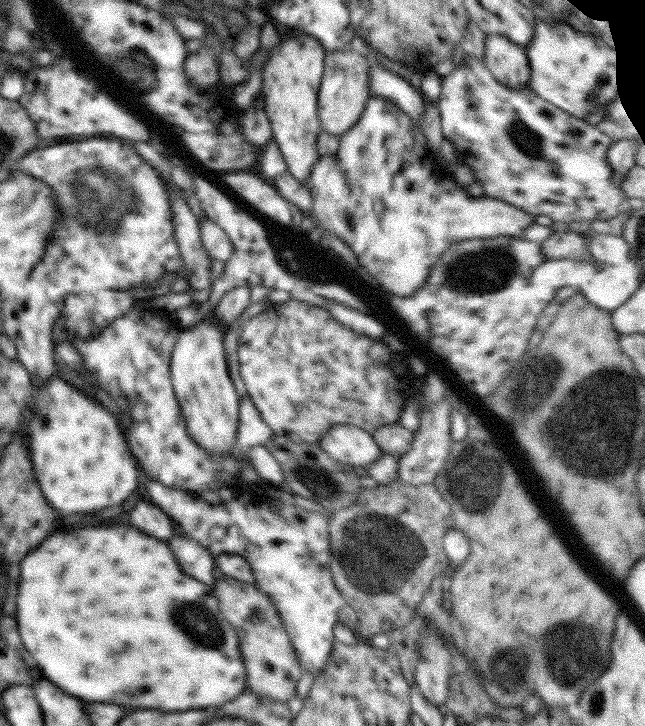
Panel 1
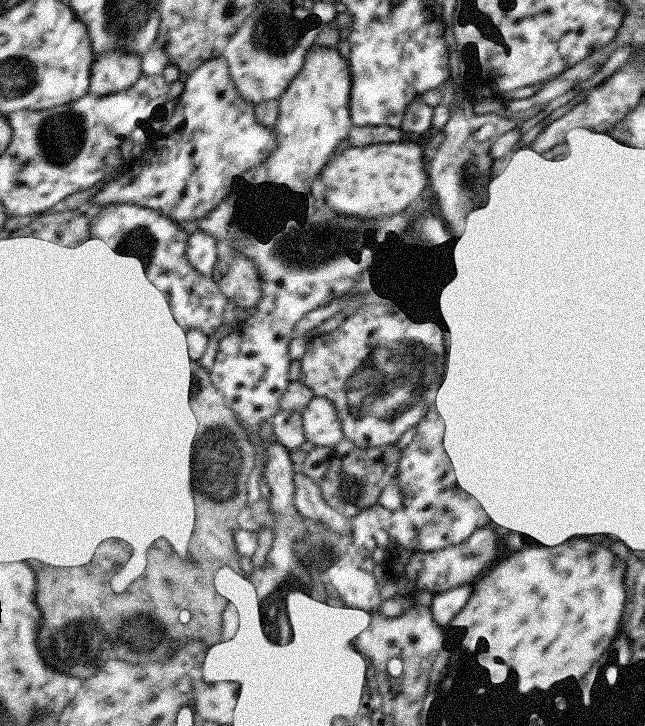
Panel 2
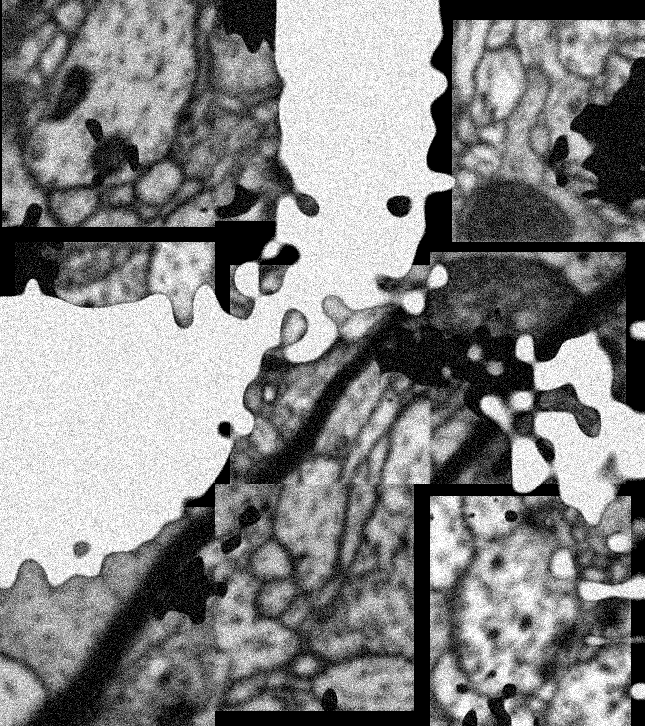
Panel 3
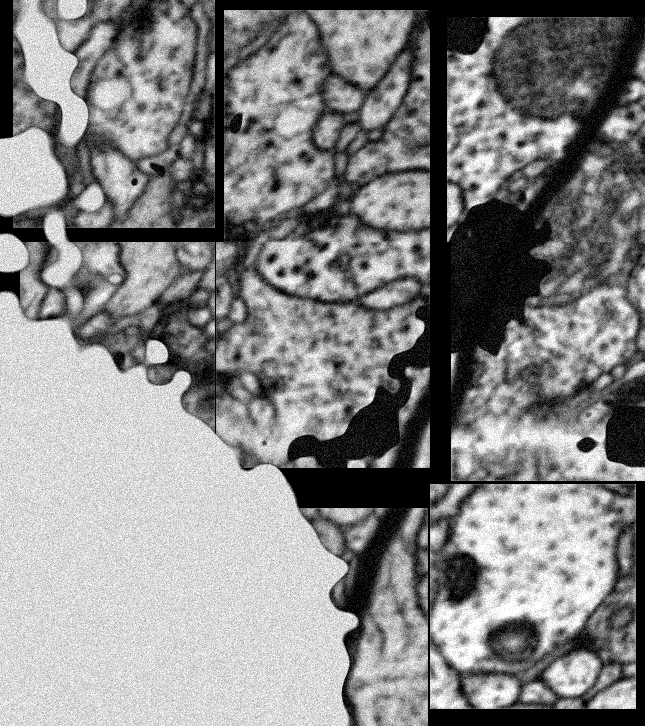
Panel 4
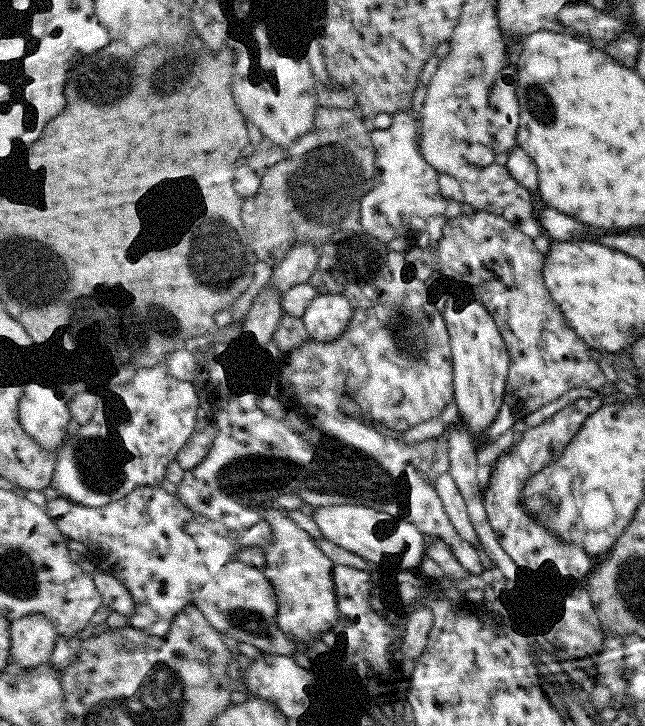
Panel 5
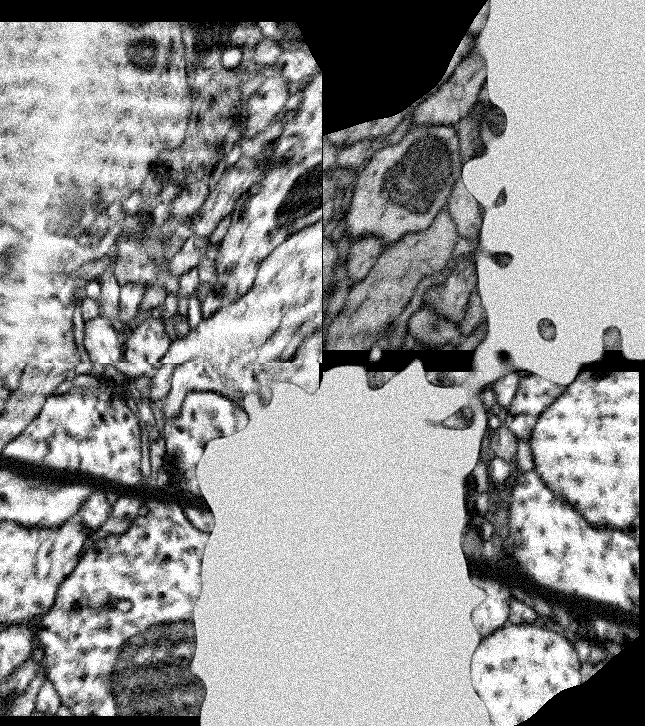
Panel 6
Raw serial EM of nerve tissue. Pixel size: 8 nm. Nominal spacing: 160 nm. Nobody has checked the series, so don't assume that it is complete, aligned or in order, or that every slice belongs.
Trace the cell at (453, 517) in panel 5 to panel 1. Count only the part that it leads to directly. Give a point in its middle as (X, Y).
(218, 245)

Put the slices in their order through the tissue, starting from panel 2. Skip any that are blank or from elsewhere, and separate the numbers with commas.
2, 5, 1, 3, 4, 6

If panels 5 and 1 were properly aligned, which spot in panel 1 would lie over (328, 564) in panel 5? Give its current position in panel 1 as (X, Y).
(279, 162)

